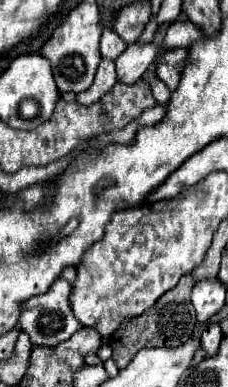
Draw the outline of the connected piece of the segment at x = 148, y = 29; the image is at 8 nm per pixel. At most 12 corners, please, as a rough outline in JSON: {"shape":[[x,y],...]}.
{"shape":[[152,16],[136,43],[151,42],[158,27],[156,16]]}

